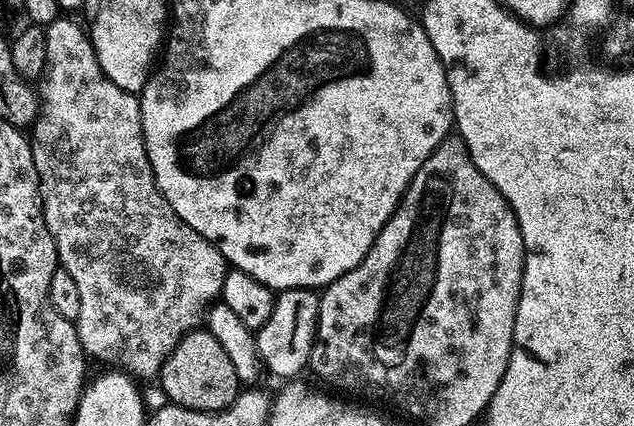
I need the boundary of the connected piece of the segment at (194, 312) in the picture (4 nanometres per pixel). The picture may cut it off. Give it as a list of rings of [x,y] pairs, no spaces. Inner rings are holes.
[[[60,16],[53,19],[45,28],[47,31],[45,36],[47,68],[43,71],[41,79],[41,85],[43,85],[43,90],[41,86],[41,111],[37,121],[29,130],[33,164],[37,164],[39,195],[43,197],[45,224],[55,241],[55,247],[59,253],[59,265],[65,268],[65,272],[70,272],[73,275],[73,280],[77,283],[81,295],[81,316],[77,316],[74,323],[83,345],[83,353],[92,359],[104,358],[107,362],[116,358],[120,362],[116,363],[136,379],[154,379],[176,344],[190,330],[196,329],[200,325],[207,306],[222,295],[223,280],[227,275],[229,264],[212,242],[205,240],[205,236],[193,232],[193,228],[189,228],[189,224],[185,224],[185,220],[181,220],[181,216],[177,216],[177,212],[173,212],[169,200],[165,200],[165,196],[157,188],[155,173],[149,164],[149,156],[143,139],[138,97],[117,88],[117,84],[113,84],[113,80],[109,80],[109,76],[105,76],[101,64],[95,58],[95,49],[88,31],[84,27],[82,30],[71,18],[74,17]]]

